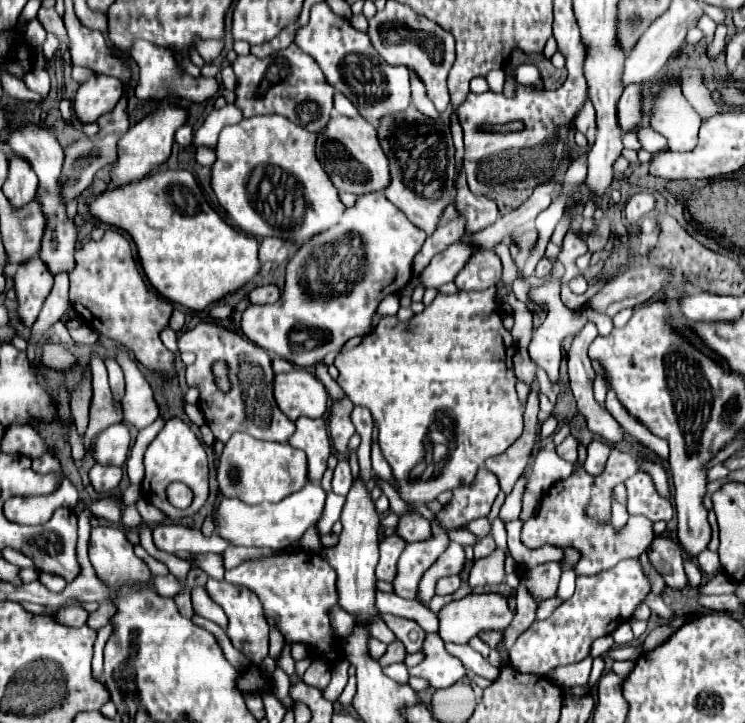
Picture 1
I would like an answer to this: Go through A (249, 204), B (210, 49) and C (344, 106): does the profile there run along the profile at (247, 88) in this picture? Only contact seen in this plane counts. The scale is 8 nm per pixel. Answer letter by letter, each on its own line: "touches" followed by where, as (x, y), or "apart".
A: touches (285, 118)
B: apart
C: touches (332, 102)

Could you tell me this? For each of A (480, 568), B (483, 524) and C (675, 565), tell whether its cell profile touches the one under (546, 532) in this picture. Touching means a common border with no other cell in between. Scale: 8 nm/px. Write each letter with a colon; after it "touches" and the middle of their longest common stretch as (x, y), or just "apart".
A: apart
B: apart
C: touches (649, 543)

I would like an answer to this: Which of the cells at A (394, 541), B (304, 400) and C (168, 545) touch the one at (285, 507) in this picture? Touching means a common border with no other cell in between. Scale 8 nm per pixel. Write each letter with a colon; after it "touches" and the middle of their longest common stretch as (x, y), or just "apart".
A: apart
B: apart
C: touches (224, 538)

